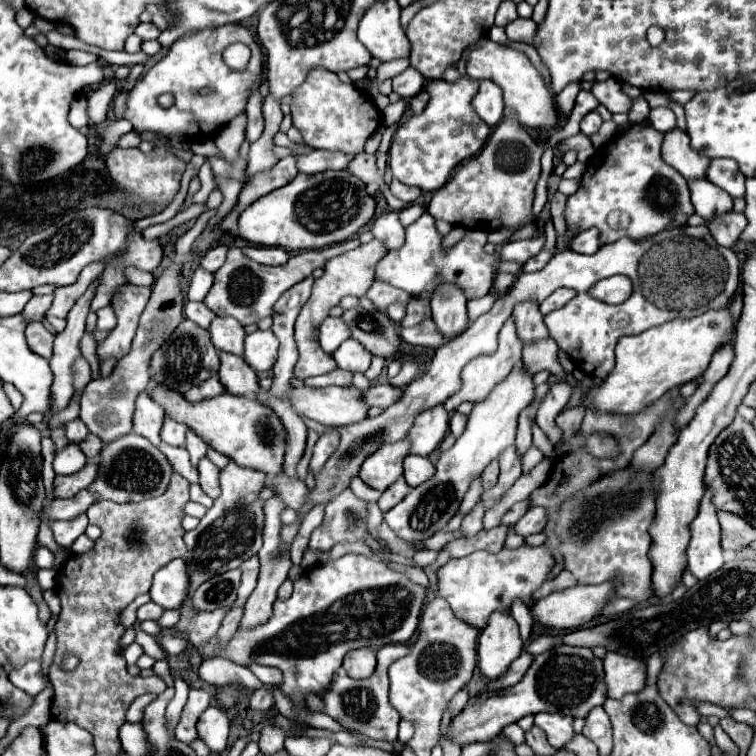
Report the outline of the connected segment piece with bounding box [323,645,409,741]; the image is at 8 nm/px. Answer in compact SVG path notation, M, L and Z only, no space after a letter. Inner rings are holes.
M387 645L377 651L377 669L369 679L351 679L343 671L333 677L329 691L323 695L325 713L337 719L349 731L363 733L371 739L381 741L397 741L397 725L399 725L399 711L389 703L389 677L387 669L393 661L405 657L409 653L407 645Z

